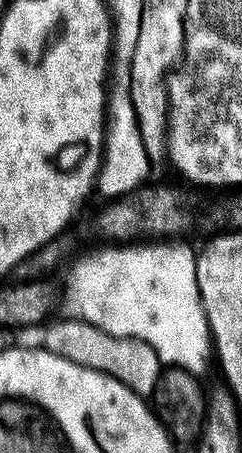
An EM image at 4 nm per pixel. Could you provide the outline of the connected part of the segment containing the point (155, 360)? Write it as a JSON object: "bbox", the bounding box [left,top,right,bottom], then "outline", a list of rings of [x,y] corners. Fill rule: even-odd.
{"bbox":[43,319,162,397],"outline":[[[57,319],[57,323],[49,322],[43,328],[43,346],[47,350],[65,355],[70,361],[80,363],[83,367],[104,371],[122,381],[134,393],[145,397],[151,396],[152,390],[156,388],[156,382],[160,380],[162,364],[158,353],[150,344],[129,335],[111,335],[81,319]]]}

